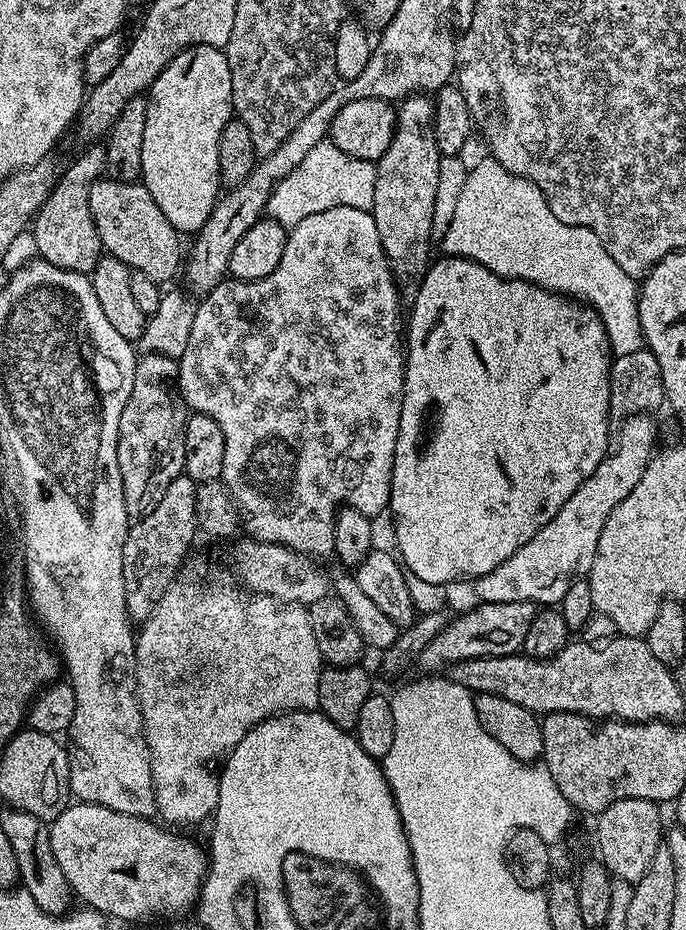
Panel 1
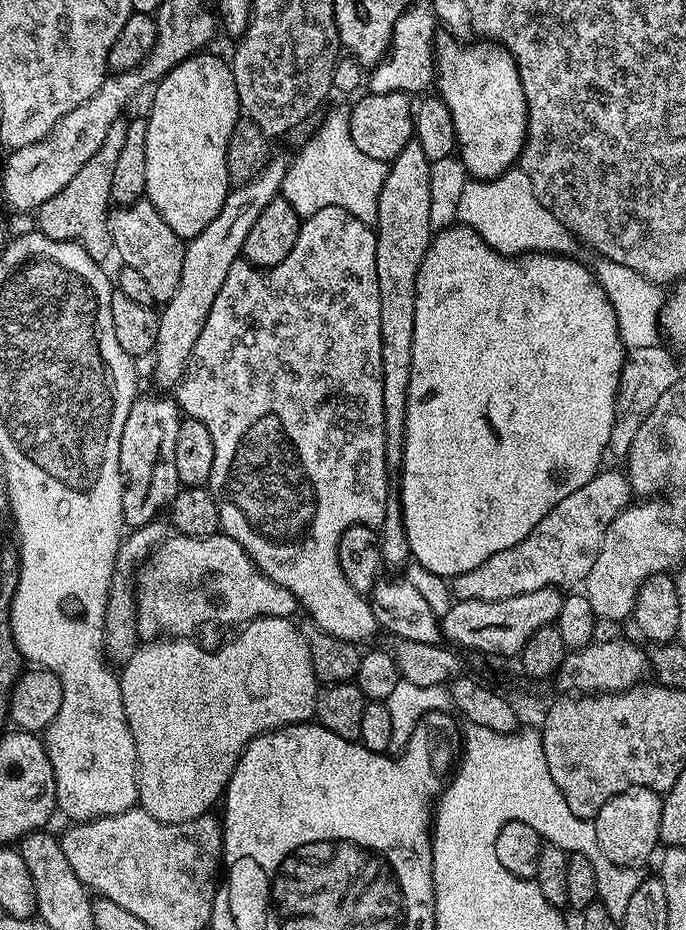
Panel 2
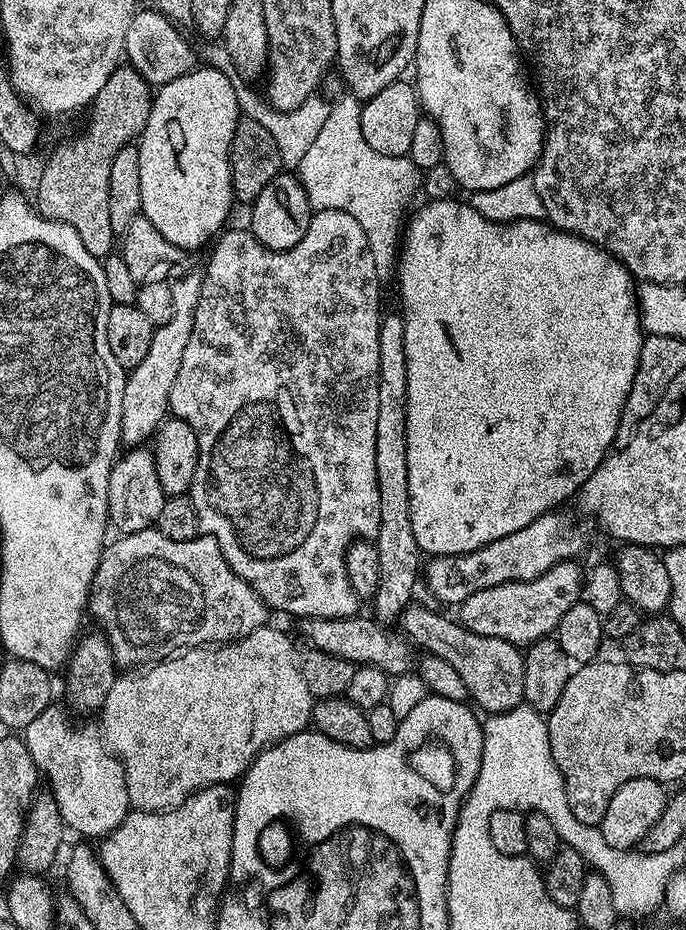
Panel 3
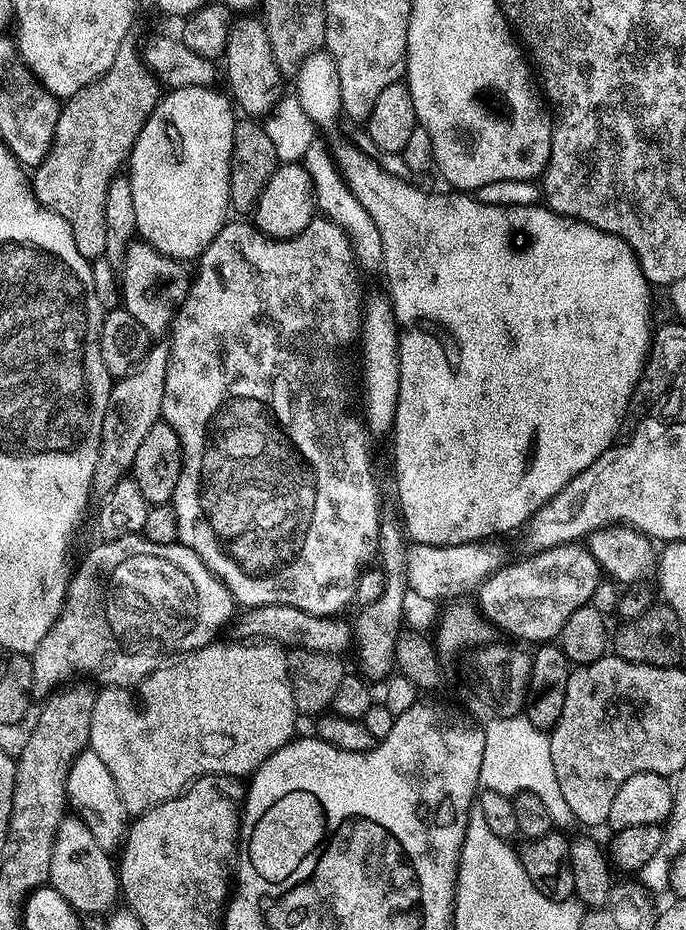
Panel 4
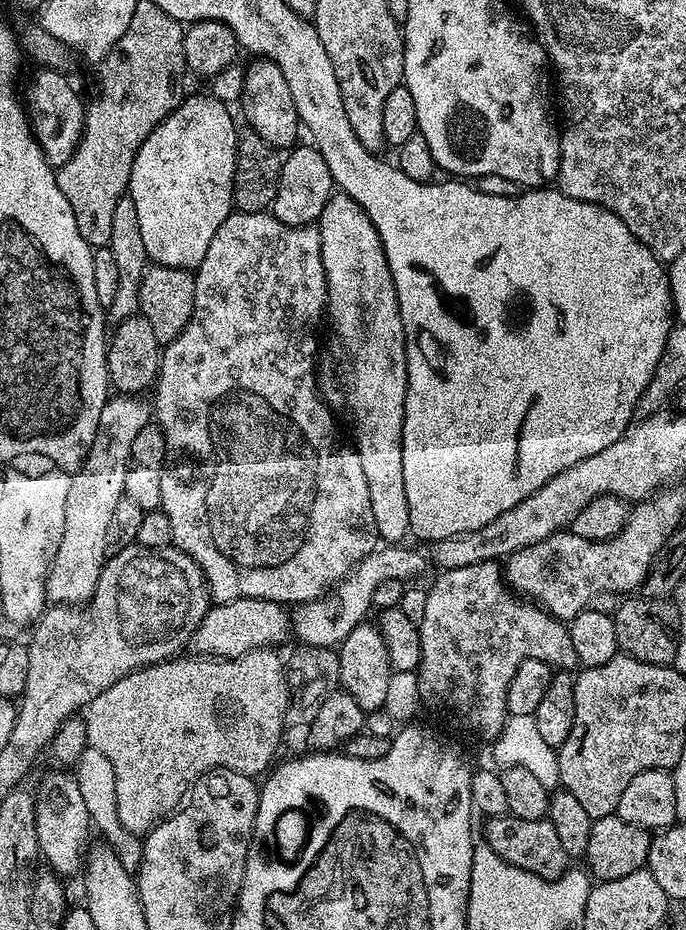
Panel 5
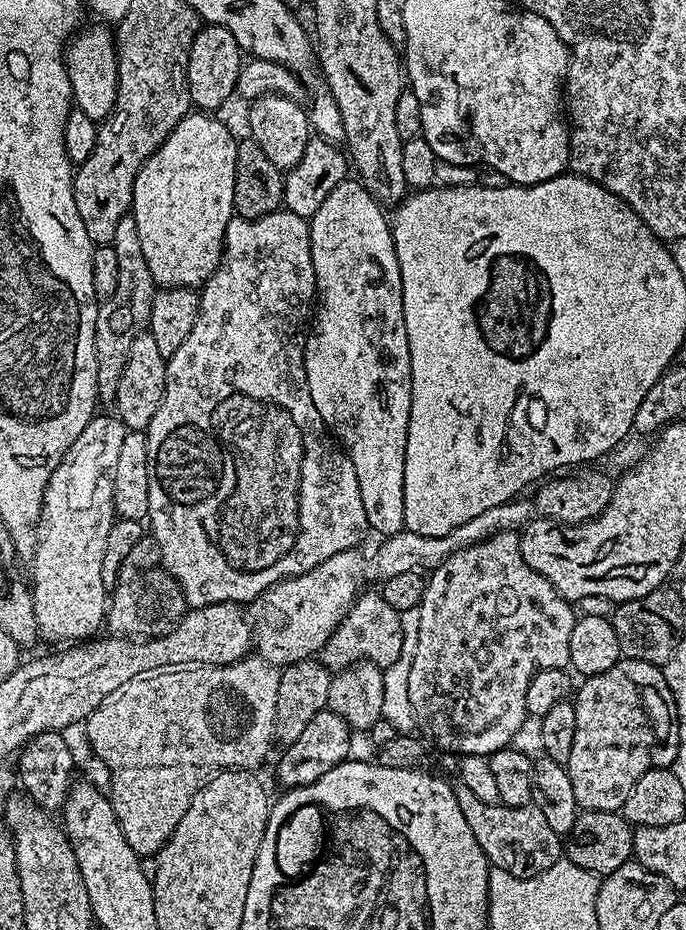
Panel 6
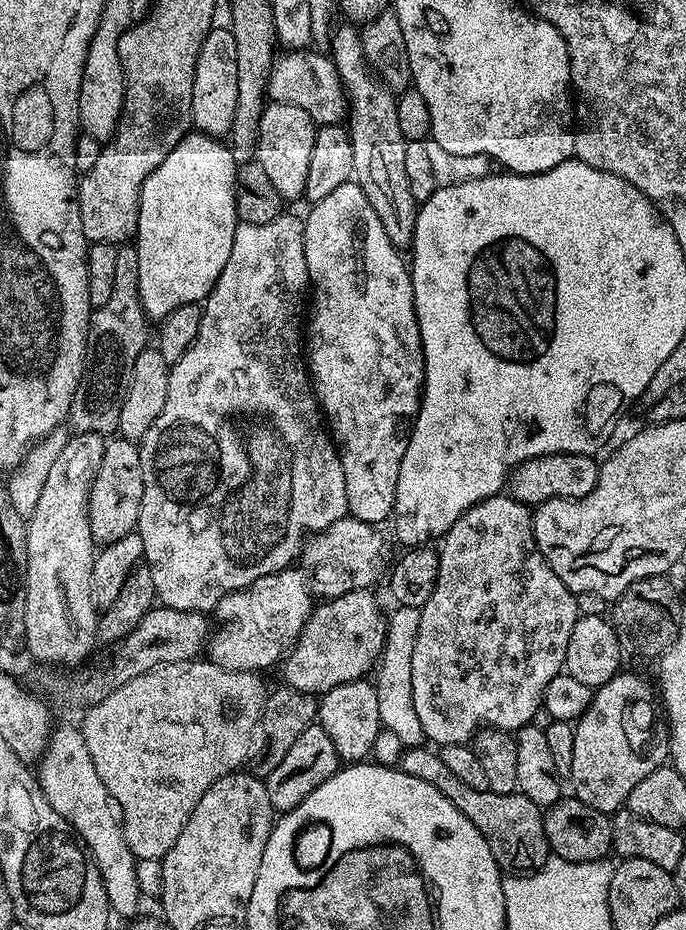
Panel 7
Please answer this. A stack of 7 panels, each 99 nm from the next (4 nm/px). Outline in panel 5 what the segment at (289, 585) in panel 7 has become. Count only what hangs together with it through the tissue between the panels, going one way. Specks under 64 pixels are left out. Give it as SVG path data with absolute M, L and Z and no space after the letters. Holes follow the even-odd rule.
M380 546L356 565L354 571L345 576L339 584L328 589L316 600L307 600L304 604L295 605L290 616L294 636L300 639L301 645L309 648L336 648L359 624L365 623L367 612L372 608L374 589L387 580L412 582L415 576L424 572L426 556L416 548L405 546Z

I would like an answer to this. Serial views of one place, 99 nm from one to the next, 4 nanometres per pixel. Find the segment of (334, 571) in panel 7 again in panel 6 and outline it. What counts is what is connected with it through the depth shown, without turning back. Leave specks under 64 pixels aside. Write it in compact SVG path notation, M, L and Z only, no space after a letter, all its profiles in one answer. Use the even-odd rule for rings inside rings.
M517 498L506 501L502 506L494 506L494 510L486 510L486 514L478 514L478 518L470 518L470 522L462 522L462 526L458 526L445 536L423 536L405 530L381 539L379 541L381 544L377 546L372 560L370 556L371 579L373 576L377 582L383 582L394 578L394 574L406 574L407 572L430 574L438 566L442 566L442 562L450 558L450 554L482 542L487 536L493 536L496 532L516 530L527 525L533 512L533 505L529 501L527 504L524 498Z

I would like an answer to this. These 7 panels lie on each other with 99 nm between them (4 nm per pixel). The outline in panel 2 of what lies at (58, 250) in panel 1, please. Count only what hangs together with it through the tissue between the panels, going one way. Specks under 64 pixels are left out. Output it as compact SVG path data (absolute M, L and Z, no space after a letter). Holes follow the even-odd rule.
M118 119L114 126L110 126L110 134L106 134L106 142L102 142L98 154L94 154L94 158L90 158L90 162L86 162L86 166L82 166L82 170L78 170L78 174L74 174L74 178L70 178L70 182L66 182L66 186L62 186L62 190L58 190L58 194L54 194L35 213L35 223L40 233L54 240L74 242L97 262L104 262L108 255L113 255L114 249L108 229L112 198L110 178L114 174L114 161L118 159L125 138L125 121Z

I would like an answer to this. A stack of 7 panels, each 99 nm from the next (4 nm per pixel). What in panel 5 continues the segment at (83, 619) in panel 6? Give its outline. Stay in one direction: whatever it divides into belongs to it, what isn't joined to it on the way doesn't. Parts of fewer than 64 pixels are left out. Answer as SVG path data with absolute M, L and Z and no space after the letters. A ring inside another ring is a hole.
M113 395L102 406L102 418L98 418L98 430L90 450L86 454L80 469L72 475L70 494L66 496L66 520L62 526L62 540L58 542L58 550L52 559L52 565L46 578L46 596L56 606L79 606L87 604L98 586L100 571L104 569L104 562L109 555L114 510L118 510L118 502L125 499L126 470L132 461L132 447L134 438L150 422L150 404L139 395Z

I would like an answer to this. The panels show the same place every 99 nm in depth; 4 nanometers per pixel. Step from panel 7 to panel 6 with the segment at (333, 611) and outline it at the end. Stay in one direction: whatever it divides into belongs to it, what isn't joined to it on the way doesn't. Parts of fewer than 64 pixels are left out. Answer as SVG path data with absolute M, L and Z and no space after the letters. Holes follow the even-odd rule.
M361 591L356 601L352 603L352 609L346 614L346 618L342 618L342 622L336 627L336 633L324 643L322 649L322 663L329 672L335 674L348 668L351 664L359 664L367 662L377 664L382 670L388 668L398 660L398 654L402 654L402 623L400 623L401 612L394 610L394 606L390 606L390 602L386 602L386 598L379 591L368 592Z

